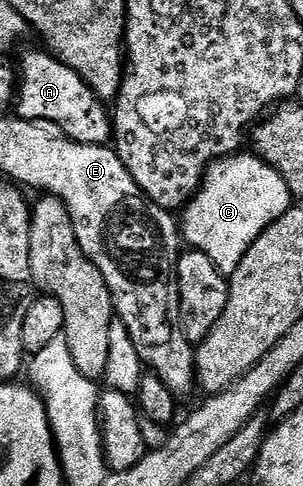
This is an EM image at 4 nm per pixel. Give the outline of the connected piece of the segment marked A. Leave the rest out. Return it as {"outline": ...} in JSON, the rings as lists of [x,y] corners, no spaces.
{"outline":[[[40,50],[27,52],[21,59],[21,67],[19,63],[16,118],[52,125],[65,138],[72,139],[75,143],[108,144],[114,138],[114,133],[113,120],[106,104],[98,99],[79,77],[79,73],[75,73],[75,69],[60,63],[48,50]]]}

